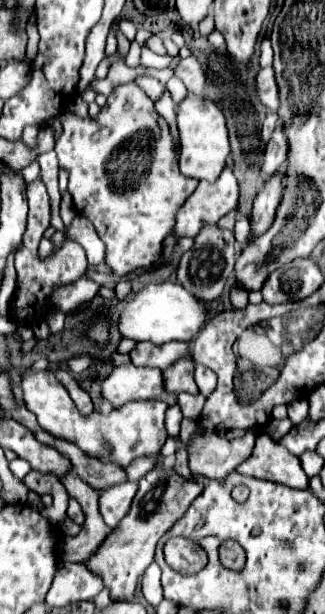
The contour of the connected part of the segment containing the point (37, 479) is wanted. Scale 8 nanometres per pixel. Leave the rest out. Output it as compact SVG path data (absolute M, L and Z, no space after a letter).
M30 471L26 477L24 477L24 485L38 493L38 495L44 495L44 493L50 493L54 497L54 505L56 505L56 511L62 513L66 511L68 507L68 495L62 487L62 483L58 481L56 475L50 475L50 473L40 473L40 471Z

